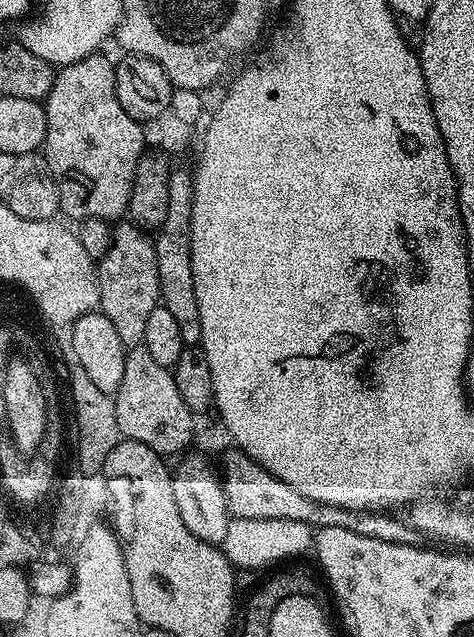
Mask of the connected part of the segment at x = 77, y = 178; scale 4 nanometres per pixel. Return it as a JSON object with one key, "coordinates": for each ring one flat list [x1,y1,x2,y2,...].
{"coordinates":[[97,52,69,66,59,67,43,107,48,131,44,137,42,153,50,172,56,178,56,187,60,193,60,214,65,219,76,218,75,220,97,218,112,222,123,219,128,213,135,170,140,158,146,153,145,127,135,122,124,111,122,104,118,104,116,67,113,59,108,59,104,52]]}

